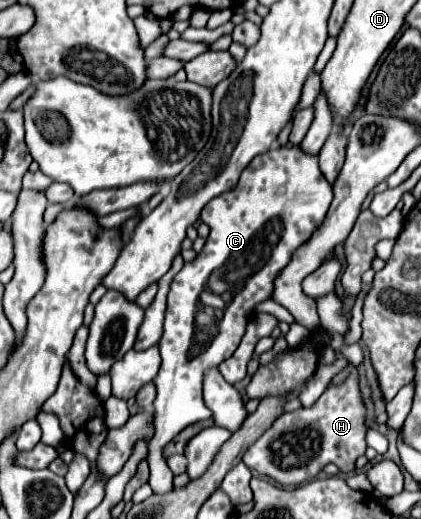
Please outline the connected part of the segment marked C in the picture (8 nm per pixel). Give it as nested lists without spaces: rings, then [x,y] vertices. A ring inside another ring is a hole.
[[[291,145],[291,147],[269,149],[257,155],[247,165],[247,169],[243,169],[235,189],[221,193],[219,197],[215,197],[203,207],[201,221],[209,225],[205,247],[195,255],[193,261],[185,261],[183,269],[175,275],[167,295],[163,335],[157,343],[161,353],[161,369],[153,379],[157,389],[157,397],[153,401],[155,433],[149,441],[149,457],[147,457],[151,469],[149,485],[153,487],[153,493],[167,493],[169,489],[173,489],[173,473],[163,457],[165,445],[175,435],[179,435],[187,425],[211,417],[201,397],[201,381],[205,369],[223,363],[227,357],[235,353],[245,333],[245,325],[249,323],[249,319],[253,319],[255,305],[271,299],[273,281],[289,265],[295,251],[305,241],[311,239],[313,229],[317,229],[317,225],[323,223],[331,201],[333,201],[333,191],[317,165],[317,155],[305,153],[301,145]]]

